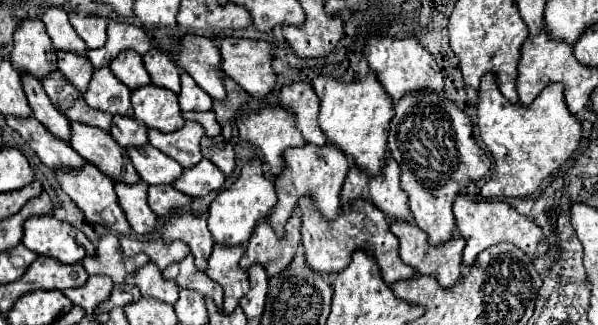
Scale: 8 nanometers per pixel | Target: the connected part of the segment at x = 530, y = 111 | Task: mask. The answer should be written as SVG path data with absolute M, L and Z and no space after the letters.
M488 73L478 89L476 113L480 137L494 157L492 175L480 189L484 199L534 195L540 183L572 157L582 135L580 121L566 107L562 83L548 85L528 107L522 107L520 103L510 103L500 93L496 77Z

